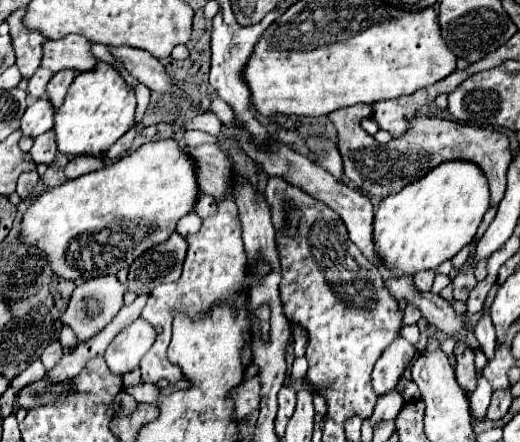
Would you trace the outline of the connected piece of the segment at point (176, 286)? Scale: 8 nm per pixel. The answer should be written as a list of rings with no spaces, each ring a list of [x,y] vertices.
[[[227,194],[227,198],[223,198],[223,200],[219,200],[217,212],[213,216],[205,218],[199,232],[193,236],[187,236],[185,240],[187,240],[187,258],[183,262],[181,278],[177,282],[157,286],[151,292],[147,306],[141,312],[143,320],[147,320],[153,326],[163,328],[163,332],[157,336],[153,348],[141,360],[143,382],[155,384],[157,380],[165,378],[169,384],[177,384],[183,380],[181,370],[167,360],[167,346],[171,340],[173,316],[179,312],[185,312],[189,318],[199,318],[203,312],[207,312],[213,306],[213,302],[227,300],[231,294],[235,296],[239,290],[235,286],[239,286],[241,280],[245,278],[243,274],[247,270],[247,256],[243,250],[243,242],[241,242],[241,224],[239,224],[239,216],[237,216],[237,206],[235,206],[231,194]]]

